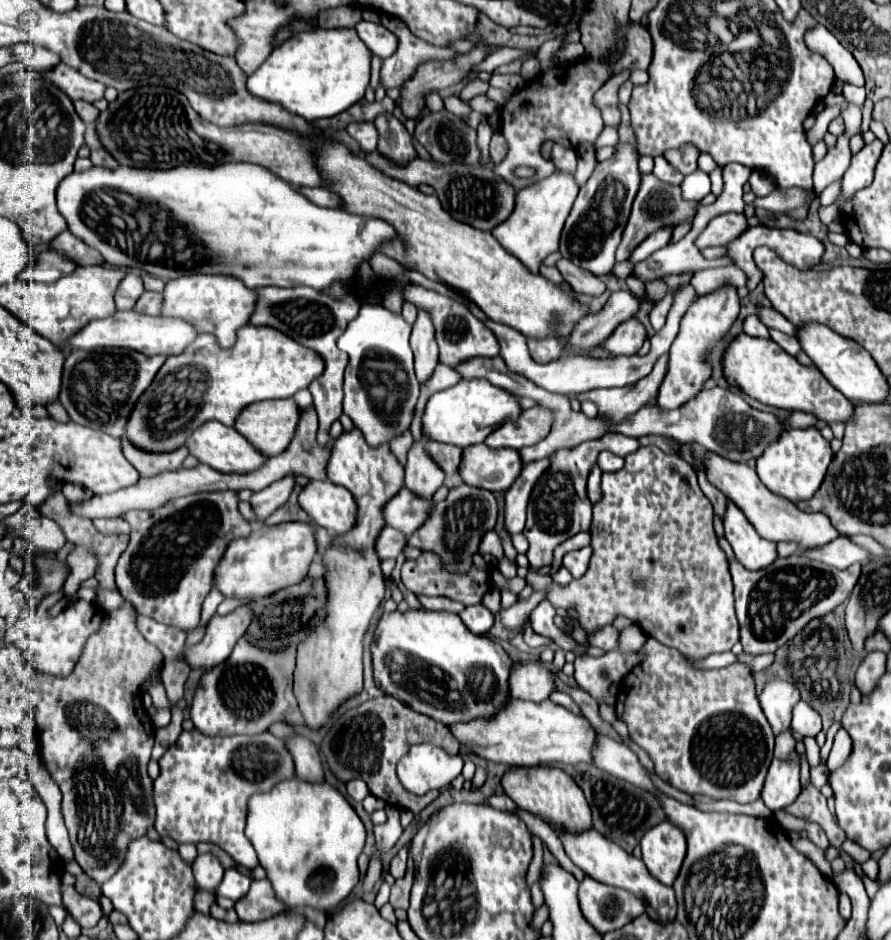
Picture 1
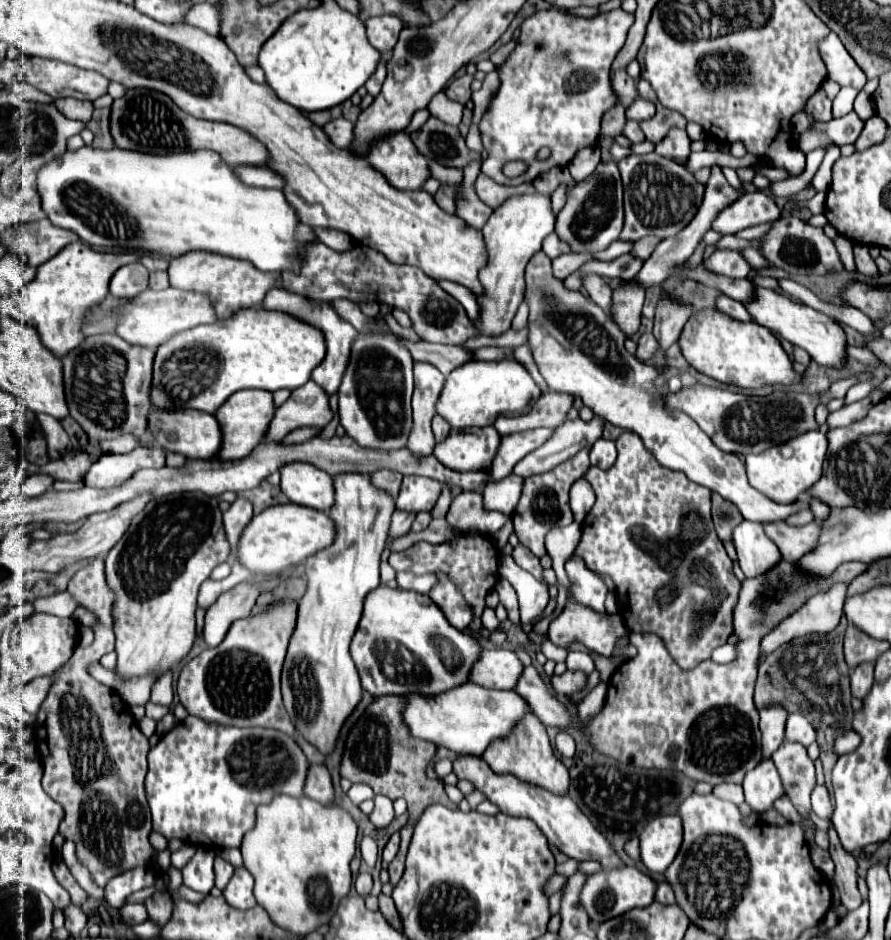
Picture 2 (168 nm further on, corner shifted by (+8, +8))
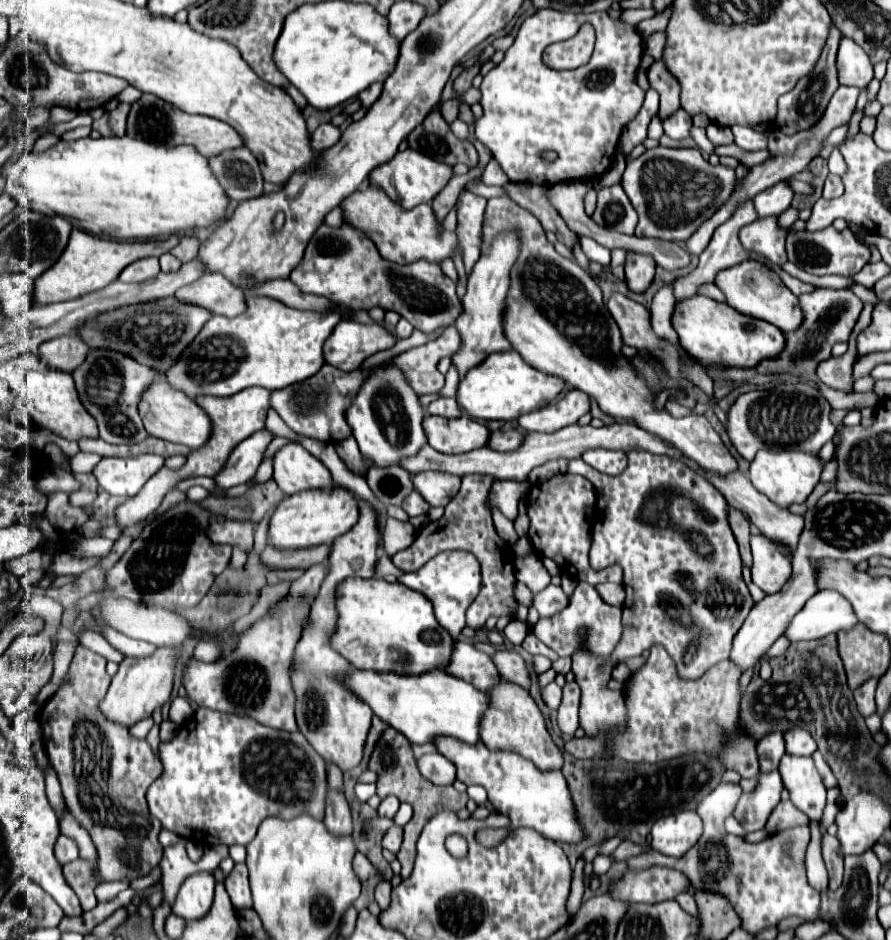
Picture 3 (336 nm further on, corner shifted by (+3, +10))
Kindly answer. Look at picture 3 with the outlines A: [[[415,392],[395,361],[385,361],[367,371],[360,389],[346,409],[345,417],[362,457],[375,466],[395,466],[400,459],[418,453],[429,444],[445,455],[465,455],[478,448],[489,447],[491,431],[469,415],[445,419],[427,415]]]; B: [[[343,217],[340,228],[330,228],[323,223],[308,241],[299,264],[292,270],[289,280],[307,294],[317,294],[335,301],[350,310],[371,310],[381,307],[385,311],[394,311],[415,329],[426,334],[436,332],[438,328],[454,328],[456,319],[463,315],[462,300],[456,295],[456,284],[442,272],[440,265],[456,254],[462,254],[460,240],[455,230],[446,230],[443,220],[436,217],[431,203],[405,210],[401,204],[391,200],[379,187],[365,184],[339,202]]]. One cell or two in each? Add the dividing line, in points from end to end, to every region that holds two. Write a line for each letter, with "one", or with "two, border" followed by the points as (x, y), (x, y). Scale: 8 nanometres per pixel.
A: two, border (427, 415), (422, 423), (423, 429), (426, 432), (427, 443)
B: two, border (342, 223), (351, 225), (361, 231), (385, 259), (400, 264), (427, 260), (439, 265)

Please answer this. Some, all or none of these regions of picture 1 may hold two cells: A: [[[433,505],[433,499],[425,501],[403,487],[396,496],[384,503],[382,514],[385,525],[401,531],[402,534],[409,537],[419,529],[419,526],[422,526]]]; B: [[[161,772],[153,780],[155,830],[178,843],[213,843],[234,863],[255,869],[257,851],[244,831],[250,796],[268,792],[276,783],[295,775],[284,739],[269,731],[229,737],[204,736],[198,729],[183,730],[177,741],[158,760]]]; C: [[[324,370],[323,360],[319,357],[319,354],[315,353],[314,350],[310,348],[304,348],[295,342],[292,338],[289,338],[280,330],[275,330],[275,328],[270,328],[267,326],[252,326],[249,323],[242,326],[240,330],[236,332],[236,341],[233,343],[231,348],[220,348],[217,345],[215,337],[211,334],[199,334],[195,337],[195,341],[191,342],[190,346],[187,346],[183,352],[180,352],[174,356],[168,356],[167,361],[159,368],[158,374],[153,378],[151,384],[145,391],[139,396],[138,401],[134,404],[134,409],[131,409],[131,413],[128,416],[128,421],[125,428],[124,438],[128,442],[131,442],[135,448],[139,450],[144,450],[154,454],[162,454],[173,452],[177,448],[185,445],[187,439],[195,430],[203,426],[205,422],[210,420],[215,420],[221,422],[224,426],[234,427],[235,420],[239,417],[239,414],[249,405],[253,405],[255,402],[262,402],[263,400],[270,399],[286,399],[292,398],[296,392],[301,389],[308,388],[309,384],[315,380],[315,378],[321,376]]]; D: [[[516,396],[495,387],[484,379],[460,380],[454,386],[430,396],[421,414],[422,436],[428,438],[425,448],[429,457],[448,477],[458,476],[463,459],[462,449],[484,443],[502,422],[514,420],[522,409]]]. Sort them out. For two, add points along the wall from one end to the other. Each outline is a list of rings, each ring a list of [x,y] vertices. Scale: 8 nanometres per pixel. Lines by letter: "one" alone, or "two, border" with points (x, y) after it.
A: one
B: one
C: one
D: two, border (428, 441), (445, 442), (462, 448)

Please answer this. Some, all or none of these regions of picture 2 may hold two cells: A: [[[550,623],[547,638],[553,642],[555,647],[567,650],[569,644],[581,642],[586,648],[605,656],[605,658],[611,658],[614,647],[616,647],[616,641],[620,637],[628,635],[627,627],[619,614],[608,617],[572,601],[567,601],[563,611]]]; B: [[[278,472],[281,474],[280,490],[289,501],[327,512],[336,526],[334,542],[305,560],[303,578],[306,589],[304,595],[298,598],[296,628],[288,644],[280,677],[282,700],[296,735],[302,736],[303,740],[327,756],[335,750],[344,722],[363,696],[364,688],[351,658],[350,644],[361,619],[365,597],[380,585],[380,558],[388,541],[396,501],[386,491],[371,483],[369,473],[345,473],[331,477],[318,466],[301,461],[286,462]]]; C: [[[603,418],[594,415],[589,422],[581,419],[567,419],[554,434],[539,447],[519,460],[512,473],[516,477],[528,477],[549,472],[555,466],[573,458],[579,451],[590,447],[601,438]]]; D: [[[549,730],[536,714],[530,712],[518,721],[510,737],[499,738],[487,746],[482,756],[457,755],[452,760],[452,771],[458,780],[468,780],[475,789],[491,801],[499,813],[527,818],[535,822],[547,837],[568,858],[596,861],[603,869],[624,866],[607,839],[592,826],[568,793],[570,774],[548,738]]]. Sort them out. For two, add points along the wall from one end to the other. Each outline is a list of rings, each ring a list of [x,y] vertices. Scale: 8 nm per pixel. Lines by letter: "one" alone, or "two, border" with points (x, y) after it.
A: one
B: two, border (334, 477), (334, 501), (328, 513)
C: one
D: two, border (482, 756), (496, 772), (513, 773), (553, 793), (567, 793)

